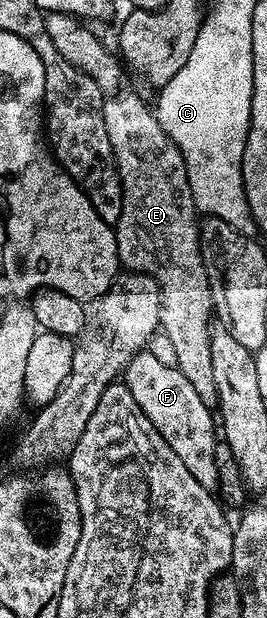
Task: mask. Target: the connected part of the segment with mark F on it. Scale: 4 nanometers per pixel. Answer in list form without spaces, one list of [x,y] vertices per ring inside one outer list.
[[[141,350],[122,373],[122,383],[128,387],[130,394],[134,394],[134,402],[150,418],[154,430],[162,434],[162,438],[182,458],[182,466],[198,478],[198,482],[206,489],[215,489],[218,482],[218,468],[214,466],[214,450],[218,443],[218,428],[214,423],[213,409],[190,386],[190,378],[182,374],[179,368],[158,362],[150,350]]]

